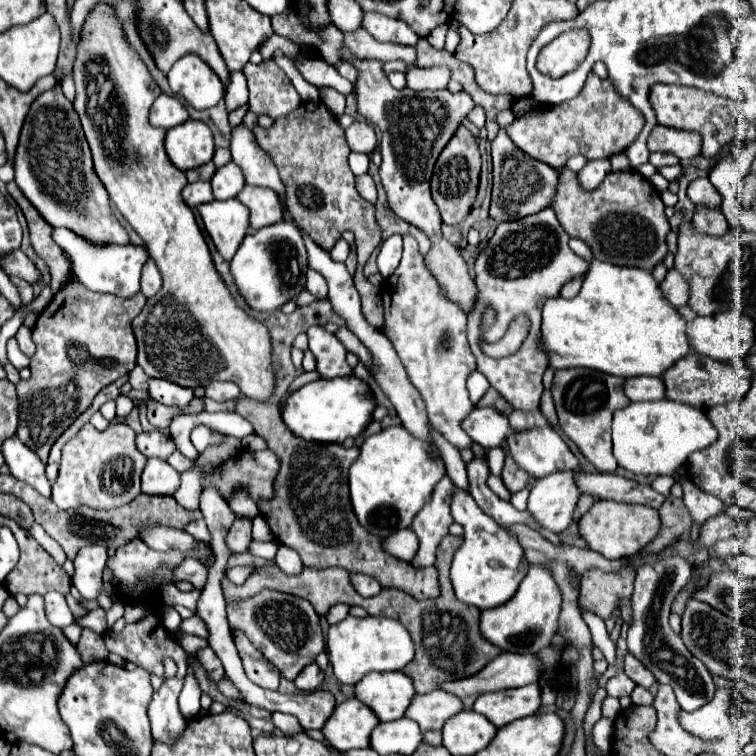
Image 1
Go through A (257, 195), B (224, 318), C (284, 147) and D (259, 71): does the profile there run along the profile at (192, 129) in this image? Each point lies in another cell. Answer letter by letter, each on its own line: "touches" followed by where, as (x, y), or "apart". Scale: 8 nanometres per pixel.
A: apart
B: touches (169, 157)
C: apart
D: apart

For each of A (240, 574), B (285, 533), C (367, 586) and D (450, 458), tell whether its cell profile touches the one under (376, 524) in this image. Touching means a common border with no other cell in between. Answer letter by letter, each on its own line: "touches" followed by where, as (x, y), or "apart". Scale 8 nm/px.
A: apart
B: touches (351, 504)
C: apart
D: touches (444, 466)

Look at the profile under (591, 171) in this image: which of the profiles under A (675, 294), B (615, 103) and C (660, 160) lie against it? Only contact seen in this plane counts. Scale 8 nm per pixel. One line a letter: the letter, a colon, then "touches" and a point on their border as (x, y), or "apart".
A: apart
B: touches (597, 158)
C: apart

